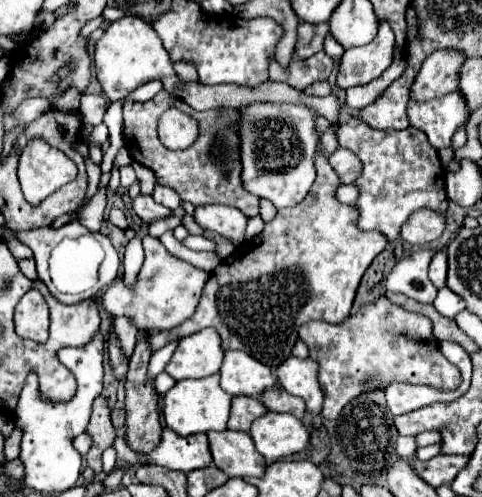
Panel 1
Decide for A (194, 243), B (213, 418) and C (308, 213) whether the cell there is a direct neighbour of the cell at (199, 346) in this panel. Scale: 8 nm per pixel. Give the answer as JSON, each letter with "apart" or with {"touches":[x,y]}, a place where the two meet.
{"A":"apart","B":{"touches":[198,377]},"C":{"touches":[205,329]}}

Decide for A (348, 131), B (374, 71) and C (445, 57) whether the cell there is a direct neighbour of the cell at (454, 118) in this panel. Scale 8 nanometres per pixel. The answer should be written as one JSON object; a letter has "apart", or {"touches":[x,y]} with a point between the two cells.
{"A":{"touches":[425,136]},"B":"apart","C":{"touches":[433,97]}}

